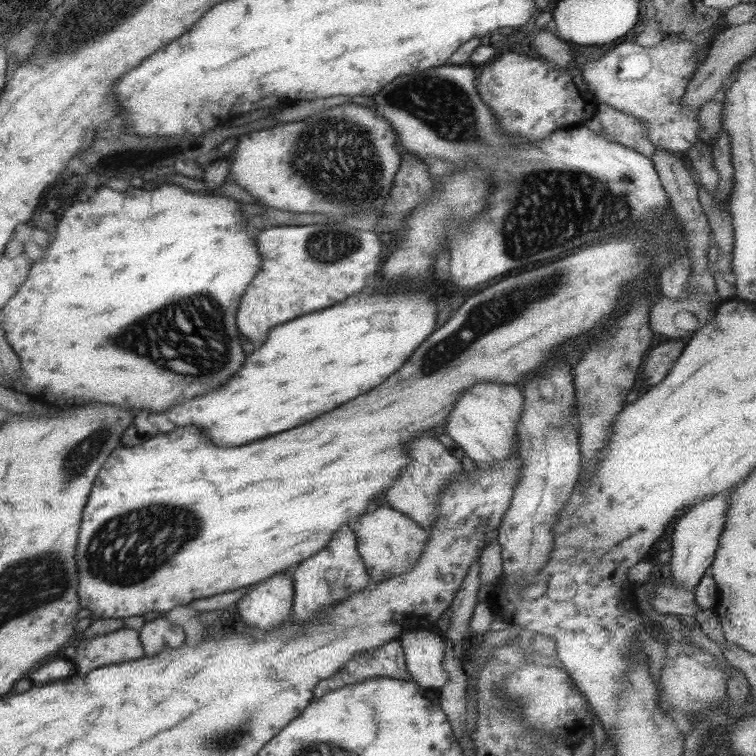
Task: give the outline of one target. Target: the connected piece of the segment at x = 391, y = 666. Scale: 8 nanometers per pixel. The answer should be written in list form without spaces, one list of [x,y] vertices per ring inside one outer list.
[[[398,640],[387,641],[387,644],[375,650],[357,652],[351,656],[335,674],[319,680],[319,684],[312,688],[312,700],[323,696],[323,692],[331,692],[347,684],[359,684],[359,680],[369,680],[376,676],[412,680],[404,664],[404,654]]]

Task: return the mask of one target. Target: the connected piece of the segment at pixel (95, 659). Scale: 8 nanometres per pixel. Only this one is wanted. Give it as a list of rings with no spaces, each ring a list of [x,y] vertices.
[[[123,628],[107,636],[81,640],[74,657],[69,660],[75,664],[77,674],[87,674],[107,664],[131,662],[143,657],[138,632]]]

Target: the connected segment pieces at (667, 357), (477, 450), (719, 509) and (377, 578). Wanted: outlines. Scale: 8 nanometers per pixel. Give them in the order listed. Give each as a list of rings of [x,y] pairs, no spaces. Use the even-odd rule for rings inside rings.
[[[668,338],[666,343],[661,343],[646,351],[647,356],[642,361],[641,367],[643,372],[645,372],[647,384],[652,387],[654,384],[659,384],[665,378],[665,375],[670,371],[685,345],[685,339]]]
[[[478,382],[464,390],[456,400],[455,408],[447,418],[447,434],[455,441],[474,464],[492,466],[518,453],[516,421],[524,403],[524,396],[513,384]]]
[[[737,484],[698,500],[683,510],[683,514],[680,514],[674,525],[673,536],[671,536],[672,553],[668,562],[671,571],[671,584],[676,587],[681,587],[681,584],[695,587],[705,574],[705,570],[711,566],[724,526],[728,497],[736,487]]]
[[[377,506],[373,513],[362,514],[358,517],[357,524],[358,529],[354,532],[356,551],[371,582],[381,582],[387,576],[399,576],[407,572],[422,555],[428,541],[428,530],[422,529],[414,520],[389,506]]]

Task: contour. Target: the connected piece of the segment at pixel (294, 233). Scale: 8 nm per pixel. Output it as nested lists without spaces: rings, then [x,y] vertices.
[[[311,224],[311,226],[281,226],[263,230],[257,238],[257,247],[261,256],[259,274],[247,285],[237,307],[237,328],[247,340],[263,342],[267,338],[269,328],[293,320],[295,316],[303,316],[307,312],[315,312],[335,302],[345,300],[347,296],[361,290],[365,280],[377,272],[381,243],[375,232],[371,230],[355,230],[345,224]]]

